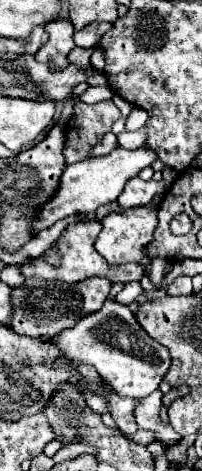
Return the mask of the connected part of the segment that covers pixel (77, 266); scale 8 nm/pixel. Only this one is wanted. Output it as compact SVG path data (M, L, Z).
M82 220L74 226L70 226L60 238L58 238L58 248L62 252L62 264L60 268L52 268L50 264L46 264L42 258L36 258L36 260L28 260L26 264L20 266L22 274L26 278L44 278L44 280L60 280L64 284L76 284L76 282L82 282L86 278L92 278L92 276L100 276L100 278L108 278L110 282L140 282L142 276L146 274L146 266L140 264L140 262L130 262L130 264L108 264L94 248L94 243L97 239L98 232L102 229L100 222L96 220Z

